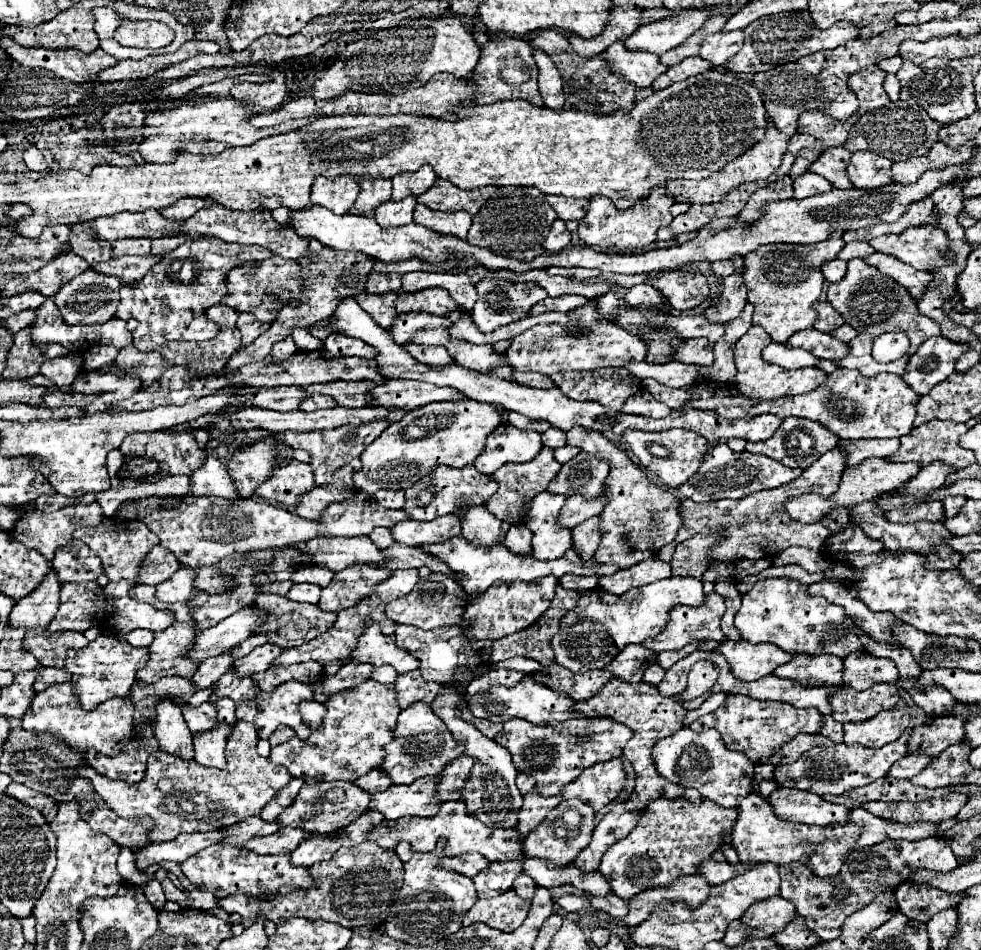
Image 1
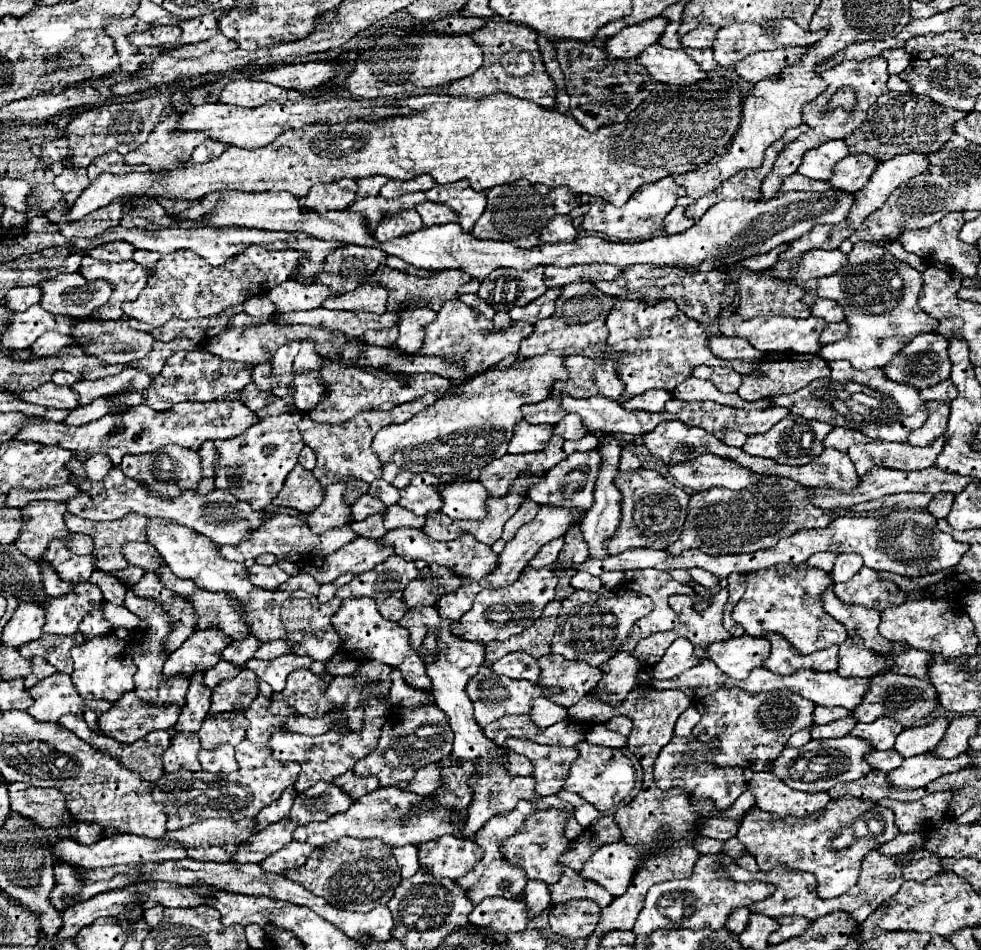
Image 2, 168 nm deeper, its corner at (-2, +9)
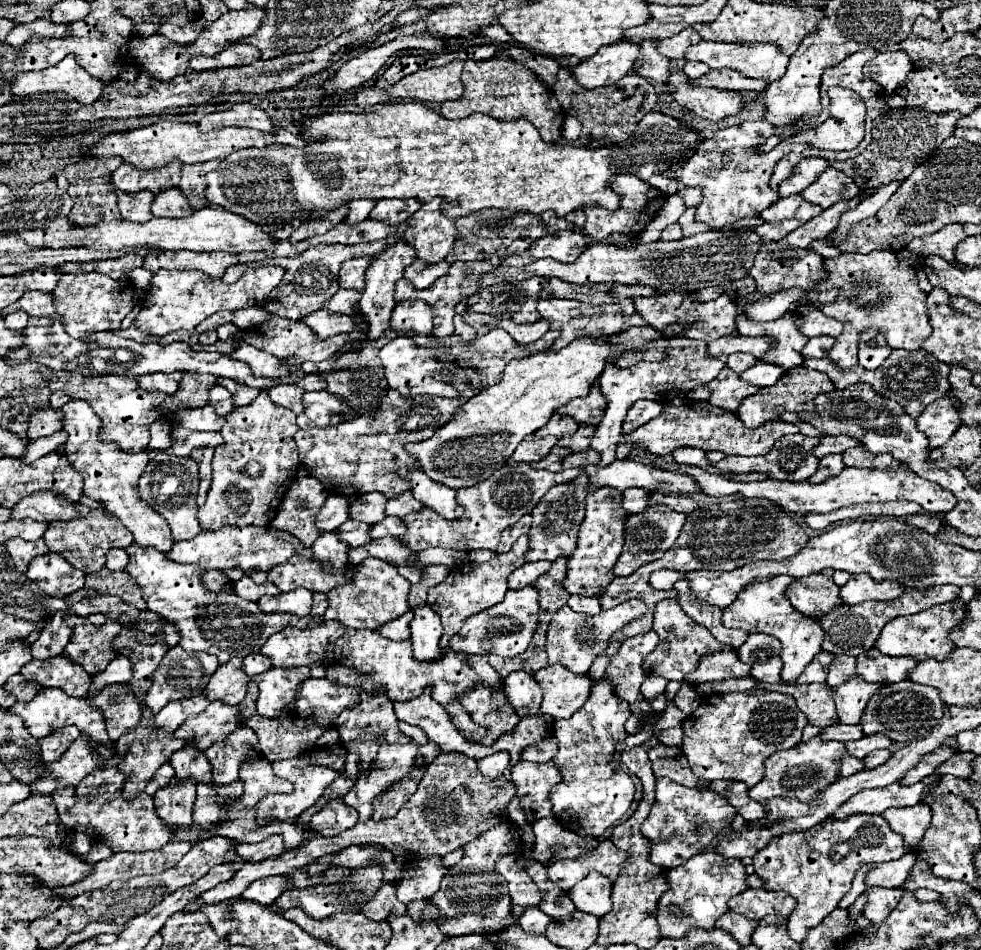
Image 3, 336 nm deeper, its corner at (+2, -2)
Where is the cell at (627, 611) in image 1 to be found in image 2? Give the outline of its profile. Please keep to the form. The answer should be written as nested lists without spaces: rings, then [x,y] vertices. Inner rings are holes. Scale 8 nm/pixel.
[[[602,587],[598,593],[592,591],[574,591],[562,601],[562,609],[558,615],[558,629],[552,637],[552,653],[560,653],[570,661],[586,661],[594,667],[602,665],[610,657],[614,657],[618,645],[628,637],[632,625],[652,611],[650,597],[636,593],[632,589],[618,587],[618,595],[614,589]]]

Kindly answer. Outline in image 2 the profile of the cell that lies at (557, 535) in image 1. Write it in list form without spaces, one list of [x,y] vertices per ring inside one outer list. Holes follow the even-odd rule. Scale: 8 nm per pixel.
[[[554,539],[554,541],[546,543],[546,545],[536,553],[536,557],[532,557],[532,561],[528,561],[528,565],[534,567],[534,569],[550,567],[550,565],[558,559],[558,553],[560,553],[562,547],[564,547],[564,539]]]

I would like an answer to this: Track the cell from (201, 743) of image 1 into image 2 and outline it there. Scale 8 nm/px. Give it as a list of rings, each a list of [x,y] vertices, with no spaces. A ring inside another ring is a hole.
[[[220,745],[212,751],[200,751],[200,763],[204,771],[210,773],[230,773],[236,771],[236,759],[234,759],[234,747],[232,745]]]

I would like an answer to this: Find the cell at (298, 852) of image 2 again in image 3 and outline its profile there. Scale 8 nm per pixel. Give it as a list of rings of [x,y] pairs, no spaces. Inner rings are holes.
[[[268,876],[264,880],[256,880],[256,884],[250,884],[240,898],[270,906],[290,884],[292,880],[288,876]]]

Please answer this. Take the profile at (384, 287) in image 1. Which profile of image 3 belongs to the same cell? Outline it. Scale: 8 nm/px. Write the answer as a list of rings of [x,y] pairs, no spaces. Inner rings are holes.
[[[416,260],[404,270],[404,278],[408,282],[412,282],[418,290],[424,290],[424,288],[432,286],[440,276],[444,276],[448,272],[448,268],[450,268],[450,264],[446,260],[442,260],[438,264],[428,264],[428,262]]]

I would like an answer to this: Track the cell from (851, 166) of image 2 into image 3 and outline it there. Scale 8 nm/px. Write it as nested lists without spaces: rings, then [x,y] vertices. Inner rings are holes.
[[[828,168],[824,176],[820,176],[814,184],[810,184],[802,196],[814,204],[820,204],[822,208],[828,208],[830,204],[836,204],[840,200],[852,200],[860,194],[860,186],[850,180],[844,172]]]

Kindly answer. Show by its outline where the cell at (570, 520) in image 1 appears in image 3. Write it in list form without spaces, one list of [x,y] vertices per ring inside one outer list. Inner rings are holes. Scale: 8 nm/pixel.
[[[524,534],[520,536],[512,550],[500,554],[490,560],[490,562],[484,562],[484,564],[464,564],[464,566],[456,566],[450,570],[450,574],[446,576],[446,580],[438,586],[432,586],[428,590],[428,606],[442,618],[442,626],[444,626],[444,634],[440,638],[440,646],[446,650],[448,648],[448,640],[460,630],[462,622],[472,616],[472,614],[478,614],[480,610],[486,610],[498,602],[504,600],[506,592],[508,592],[508,576],[520,568],[524,562],[526,562],[526,552],[528,552],[528,544],[530,544],[530,536]]]

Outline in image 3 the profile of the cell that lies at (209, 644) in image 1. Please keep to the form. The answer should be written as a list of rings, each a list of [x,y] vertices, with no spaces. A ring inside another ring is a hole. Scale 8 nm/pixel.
[[[176,646],[168,652],[168,656],[164,656],[164,660],[160,662],[160,668],[152,674],[154,684],[146,694],[146,706],[158,714],[160,708],[164,708],[168,702],[172,700],[180,700],[180,698],[188,698],[188,696],[198,696],[200,692],[204,692],[212,672],[218,668],[218,658],[208,654],[208,652],[186,652],[184,648]],[[200,664],[202,664],[202,674],[200,674]]]

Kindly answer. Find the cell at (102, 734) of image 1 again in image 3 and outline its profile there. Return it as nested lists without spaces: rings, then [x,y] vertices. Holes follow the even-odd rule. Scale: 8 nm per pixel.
[[[42,688],[36,698],[32,698],[30,702],[16,702],[10,708],[10,712],[12,714],[18,714],[24,720],[28,732],[34,738],[44,738],[44,736],[52,734],[60,726],[74,724],[94,744],[108,742],[108,732],[106,732],[106,724],[104,724],[102,712],[98,708],[92,708],[92,704],[88,704],[88,700],[84,700],[84,698],[72,698],[64,690],[60,690],[60,688]]]

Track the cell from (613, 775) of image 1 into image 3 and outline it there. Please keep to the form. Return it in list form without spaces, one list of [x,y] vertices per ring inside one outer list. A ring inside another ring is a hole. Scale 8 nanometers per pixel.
[[[606,678],[592,686],[588,702],[568,720],[556,720],[554,736],[558,738],[558,754],[554,764],[560,768],[562,782],[552,790],[552,812],[564,828],[586,836],[602,836],[630,808],[634,800],[634,782],[620,770],[620,762],[612,758],[616,740],[626,736],[624,722],[632,716],[628,702],[620,700],[614,684]]]

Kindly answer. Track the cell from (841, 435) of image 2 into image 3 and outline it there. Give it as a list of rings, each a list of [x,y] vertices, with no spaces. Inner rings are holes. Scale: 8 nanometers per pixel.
[[[822,436],[820,444],[814,448],[816,458],[824,458],[826,454],[842,454],[852,446],[860,446],[860,440],[850,438],[850,436]]]

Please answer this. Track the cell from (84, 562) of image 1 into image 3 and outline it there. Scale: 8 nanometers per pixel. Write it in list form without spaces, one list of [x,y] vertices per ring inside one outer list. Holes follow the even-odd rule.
[[[50,552],[44,556],[36,556],[28,566],[26,576],[38,584],[38,588],[48,596],[64,598],[84,586],[86,574],[66,562],[60,554]]]

